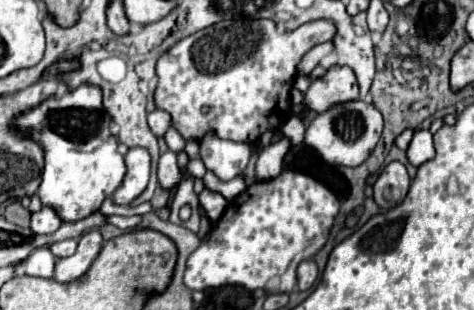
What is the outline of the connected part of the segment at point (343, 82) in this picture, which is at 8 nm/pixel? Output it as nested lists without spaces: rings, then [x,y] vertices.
[[[332,66],[322,78],[310,82],[302,108],[324,112],[334,104],[358,98],[358,82],[348,66]]]

